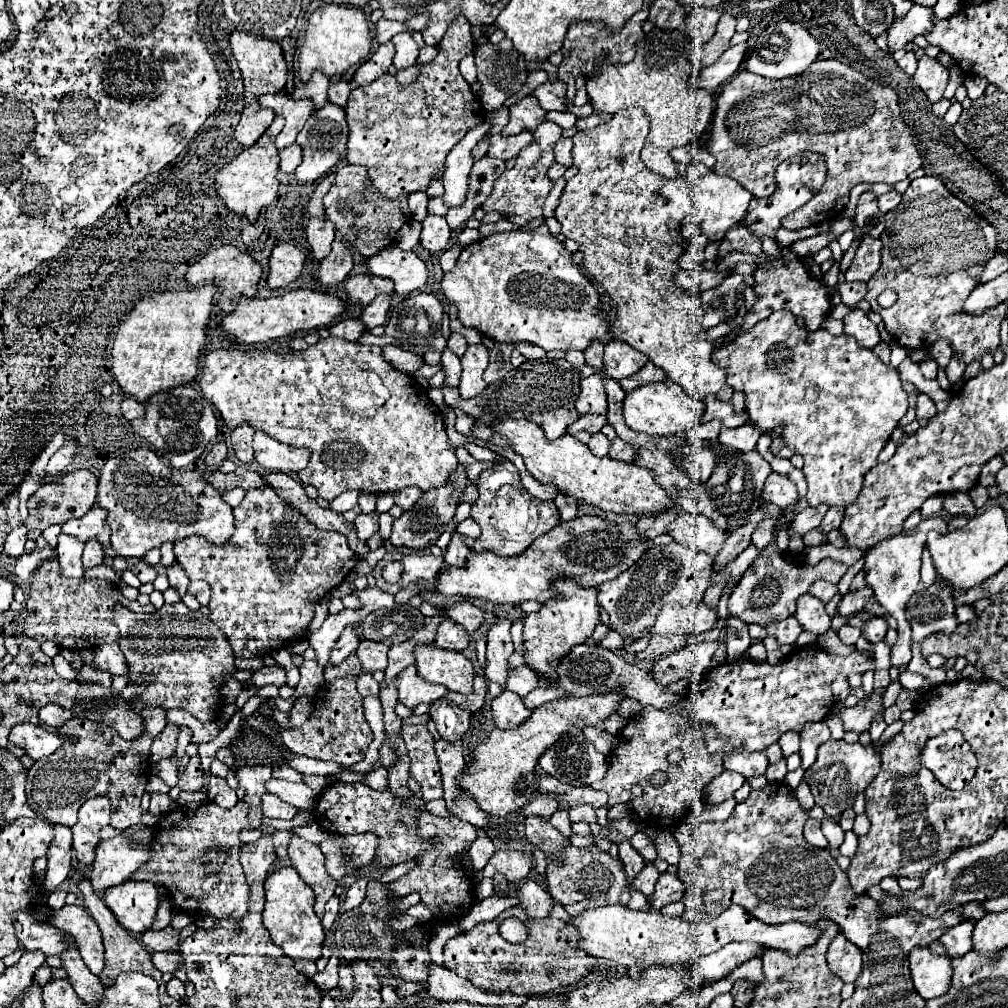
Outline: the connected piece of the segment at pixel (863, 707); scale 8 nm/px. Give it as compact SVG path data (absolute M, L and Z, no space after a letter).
M874 692L868 700L860 700L860 704L854 706L854 708L840 706L840 718L842 718L844 730L846 732L856 732L856 734L866 732L872 724L872 718L880 712L884 712L880 692Z

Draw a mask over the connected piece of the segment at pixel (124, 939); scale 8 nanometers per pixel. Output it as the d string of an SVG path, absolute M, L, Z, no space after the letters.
M82 878L80 880L80 892L82 892L82 896L84 896L84 906L88 908L88 912L92 914L92 918L96 920L96 924L100 926L100 930L102 930L102 938L104 938L104 948L106 948L106 962L104 962L104 970L100 972L100 978L102 980L116 980L116 976L120 974L120 972L124 972L124 970L136 970L136 972L158 972L156 968L154 968L154 964L152 964L152 960L150 960L150 952L126 930L126 928L122 928L120 924L118 924L118 920L116 920L116 916L112 914L112 910L108 910L108 906L104 904L104 900L92 890L92 886L90 886L90 880L88 878Z

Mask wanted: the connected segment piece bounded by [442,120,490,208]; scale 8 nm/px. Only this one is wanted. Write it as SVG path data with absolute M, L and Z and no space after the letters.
M482 122L480 126L472 128L448 154L446 158L446 170L444 170L444 178L442 184L446 188L444 192L444 204L448 204L448 208L458 206L464 202L464 196L468 194L468 174L470 168L474 164L472 160L472 148L476 146L476 142L484 136L484 132L490 130L490 122Z

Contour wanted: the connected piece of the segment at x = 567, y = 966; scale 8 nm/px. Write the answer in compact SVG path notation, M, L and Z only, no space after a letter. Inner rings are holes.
M514 906L506 909L496 920L480 922L470 932L450 938L444 946L444 966L458 976L468 978L476 988L490 992L512 992L522 996L556 994L562 988L584 982L590 972L604 968L604 960L576 948L576 940L580 940L576 928L570 928L566 922L556 918L532 919L520 906ZM512 916L524 920L530 930L528 940L522 944L510 944L498 934L500 922Z

